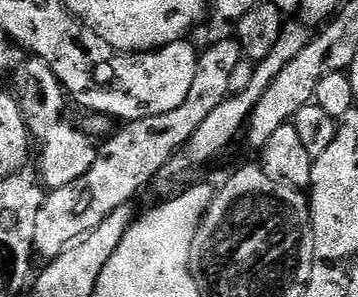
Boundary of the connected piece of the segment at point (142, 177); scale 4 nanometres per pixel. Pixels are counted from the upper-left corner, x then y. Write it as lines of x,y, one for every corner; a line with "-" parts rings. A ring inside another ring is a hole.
237,41
212,44
198,56
192,89
180,109
172,109
172,113
156,117
135,119
119,126
122,128
119,131
117,128
103,142
107,143
97,148
92,169
88,169
84,177
71,185
55,188
47,196
46,203
36,217
35,252
44,256
45,260
55,259
74,242
98,228
114,209
129,204
132,197
154,178
157,180
167,161
181,151
188,137
196,133
196,128
210,116
212,109
216,109
216,105
231,95
232,73
243,57
242,47

